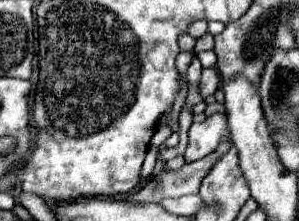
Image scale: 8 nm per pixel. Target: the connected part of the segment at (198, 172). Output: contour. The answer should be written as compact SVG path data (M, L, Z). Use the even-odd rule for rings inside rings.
M225 140L207 158L185 162L179 170L165 168L163 172L159 172L159 176L153 176L153 180L147 180L147 184L137 194L129 196L129 200L145 204L145 202L161 202L163 198L181 198L187 194L197 194L205 174L211 170L215 160L229 150L229 146L231 144Z

